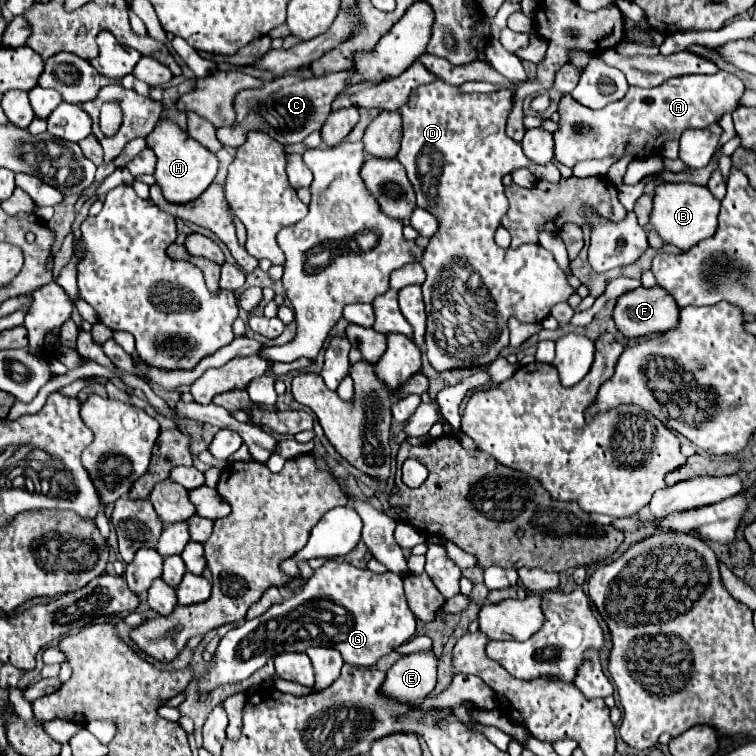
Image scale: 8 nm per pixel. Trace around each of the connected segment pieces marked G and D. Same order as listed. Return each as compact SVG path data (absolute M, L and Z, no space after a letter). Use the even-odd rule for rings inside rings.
M328 560L314 570L304 586L290 598L272 604L262 616L232 628L218 642L212 660L206 664L206 670L198 680L198 692L204 696L222 684L242 682L270 658L282 652L306 652L310 646L336 648L344 662L370 668L396 646L408 642L414 632L416 618L408 608L401 576L390 571L376 574L348 562ZM338 606L346 608L348 614L338 614Z
M436 80L434 84L420 86L400 108L404 120L404 136L396 158L408 172L408 180L414 186L418 206L432 212L432 216L440 220L440 228L430 238L430 244L424 248L424 256L420 260L428 274L426 282L422 284L428 316L426 352L430 364L436 370L490 364L502 352L502 348L508 346L508 318L518 318L520 322L542 322L554 304L566 302L576 292L568 284L564 270L556 264L552 254L539 244L524 244L512 249L500 248L494 242L496 226L500 226L500 220L508 210L502 176L516 168L534 166L524 156L522 144L514 142L504 132L512 100L514 92L508 90L492 94L464 94L450 84ZM454 98L460 102L456 108Z

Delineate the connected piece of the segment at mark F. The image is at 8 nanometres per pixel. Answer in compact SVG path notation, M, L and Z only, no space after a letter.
M654 286L654 288L636 288L636 290L626 292L618 298L612 318L614 318L616 328L626 338L642 338L642 336L668 332L668 330L676 328L676 324L680 320L680 308L672 300L672 296L668 292L664 292L662 288L658 288L658 286Z

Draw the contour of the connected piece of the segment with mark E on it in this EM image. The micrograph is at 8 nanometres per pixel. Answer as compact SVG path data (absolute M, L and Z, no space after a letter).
M416 652L400 658L382 682L380 694L386 700L414 704L426 698L436 686L436 656L434 652Z

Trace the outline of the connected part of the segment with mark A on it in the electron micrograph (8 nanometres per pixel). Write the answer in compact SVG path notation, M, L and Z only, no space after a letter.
M718 72L714 76L678 76L670 78L656 88L630 86L624 100L616 100L602 110L592 110L576 102L570 94L558 102L558 130L554 136L554 158L572 168L580 160L614 158L646 158L664 146L664 142L678 140L688 128L706 128L726 112L734 112L740 106L744 94L744 82L736 74Z

